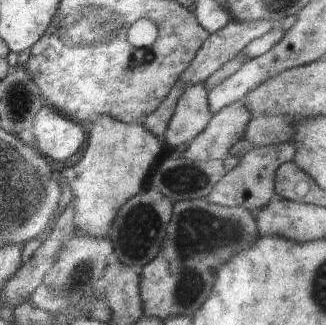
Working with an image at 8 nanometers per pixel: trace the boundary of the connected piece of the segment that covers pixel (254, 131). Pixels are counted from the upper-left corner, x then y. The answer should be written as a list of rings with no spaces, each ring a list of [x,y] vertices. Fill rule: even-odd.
[[[288,116],[251,118],[242,139],[248,144],[285,145],[292,140],[292,125]]]

